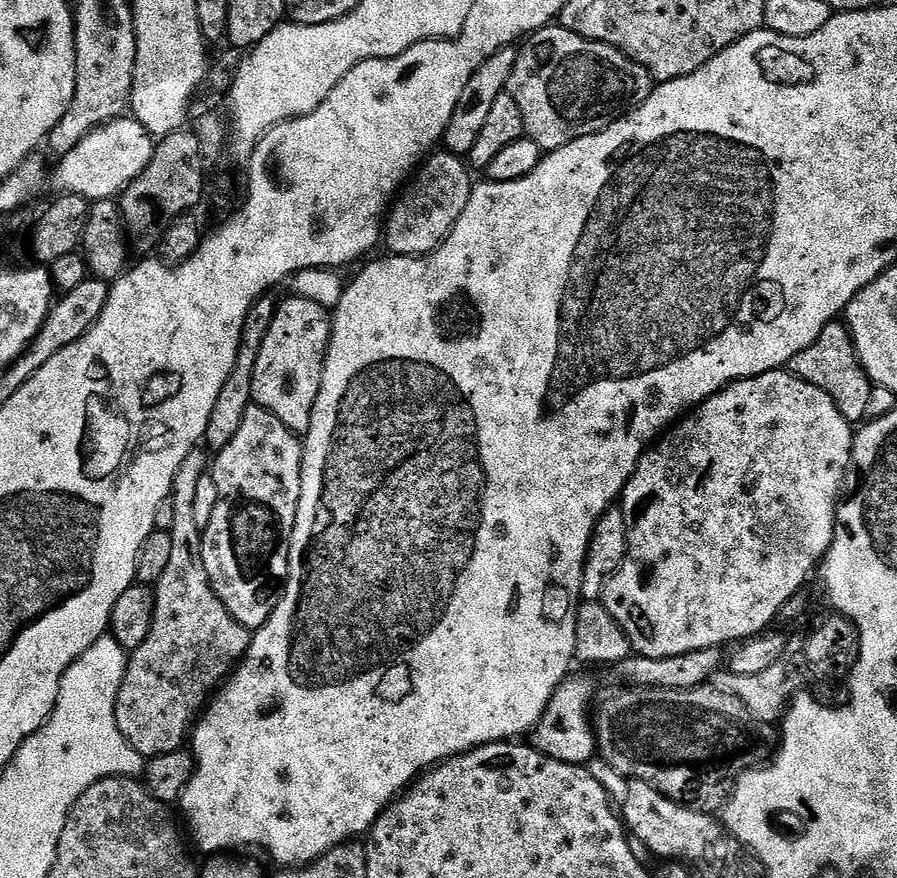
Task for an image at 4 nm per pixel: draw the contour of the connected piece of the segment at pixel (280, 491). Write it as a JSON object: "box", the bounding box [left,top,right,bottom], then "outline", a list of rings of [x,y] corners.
{"box":[202,406,303,628],"outline":[[[255,406],[246,410],[246,418],[242,418],[238,434],[234,434],[230,444],[219,449],[211,461],[210,474],[214,478],[214,486],[218,486],[218,506],[214,506],[210,522],[202,529],[202,562],[212,589],[243,628],[261,628],[270,614],[274,614],[280,595],[284,593],[284,584],[288,581],[290,542],[302,486],[303,461],[301,437],[282,426],[274,414]]]}

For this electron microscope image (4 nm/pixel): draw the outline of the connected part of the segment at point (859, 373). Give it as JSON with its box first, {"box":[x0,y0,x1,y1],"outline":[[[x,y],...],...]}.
{"box":[786,322,873,426],"outline":[[[833,322],[826,325],[822,334],[818,334],[818,338],[814,338],[806,350],[794,354],[786,368],[792,375],[802,378],[802,382],[810,382],[810,386],[818,386],[818,390],[830,394],[834,406],[838,406],[838,414],[842,414],[849,424],[856,426],[865,419],[873,383],[860,364],[847,323]]]}

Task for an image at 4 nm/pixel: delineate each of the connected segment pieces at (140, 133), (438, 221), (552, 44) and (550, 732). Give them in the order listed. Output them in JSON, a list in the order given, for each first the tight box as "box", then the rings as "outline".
[{"box":[56,118,154,202],"outline":[[[133,118],[111,120],[103,128],[95,128],[72,152],[59,157],[60,165],[56,168],[56,184],[64,194],[84,196],[89,202],[111,200],[125,192],[146,170],[152,157],[154,137]]]},{"box":[382,150,474,256],"outline":[[[447,150],[429,155],[419,165],[418,171],[403,185],[386,212],[382,240],[385,245],[388,243],[387,251],[391,255],[427,256],[447,238],[462,210],[466,210],[466,202],[470,202],[474,180],[468,177],[468,172],[469,165]]]},{"box":[506,26,654,153],"outline":[[[549,26],[533,32],[519,45],[506,91],[522,110],[524,135],[538,142],[545,153],[550,153],[578,138],[609,128],[616,120],[621,120],[632,109],[646,102],[653,87],[654,77],[648,73],[648,68],[631,60],[625,52],[597,40],[582,38],[569,28]]]},{"box":[530,675,598,766],"outline":[[[569,675],[568,679],[562,681],[554,690],[542,718],[530,733],[530,744],[544,756],[561,760],[567,764],[584,766],[598,752],[594,724],[590,716],[588,720],[588,707],[591,704],[593,707],[597,692],[595,686],[586,677],[576,675]]]}]

